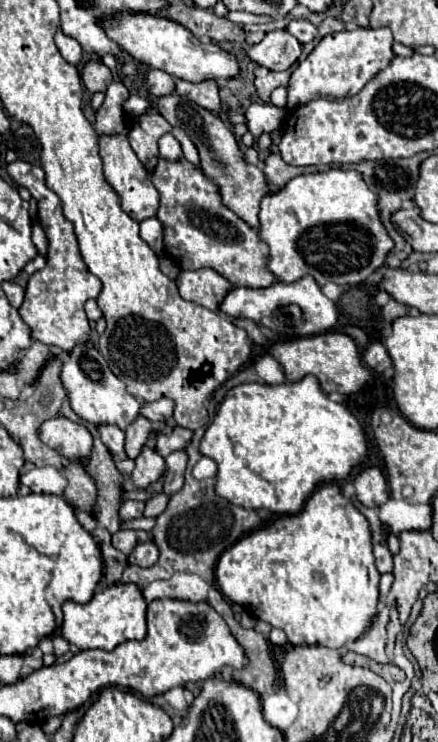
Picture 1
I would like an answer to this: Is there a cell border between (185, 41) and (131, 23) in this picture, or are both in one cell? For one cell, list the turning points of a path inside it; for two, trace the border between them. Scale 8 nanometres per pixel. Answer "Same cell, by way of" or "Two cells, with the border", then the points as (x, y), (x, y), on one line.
Same cell, by way of (140, 35)

